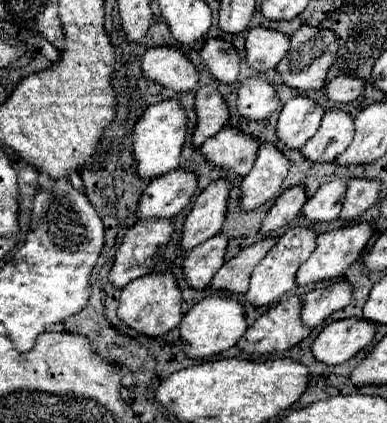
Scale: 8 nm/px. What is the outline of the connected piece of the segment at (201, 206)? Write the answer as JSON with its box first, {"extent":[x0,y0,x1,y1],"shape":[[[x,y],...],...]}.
{"extent":[179,179,229,255],"shape":[[[219,179],[211,183],[195,201],[193,209],[185,217],[183,233],[179,251],[185,255],[199,243],[207,241],[209,237],[215,237],[221,231],[221,225],[225,221],[225,203],[229,197],[229,183],[225,179]]]}

